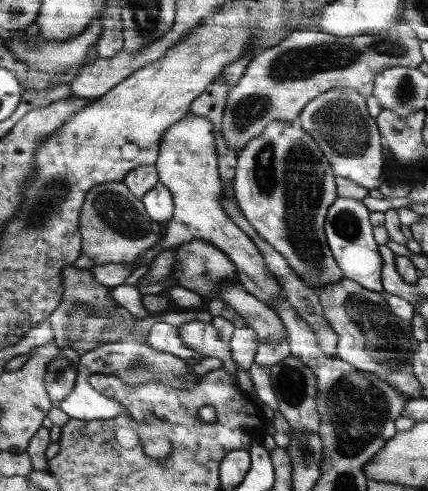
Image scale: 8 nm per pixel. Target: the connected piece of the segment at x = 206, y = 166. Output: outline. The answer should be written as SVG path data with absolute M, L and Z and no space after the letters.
M188 113L176 124L172 125L163 134L159 148L159 158L155 162L159 174L160 184L172 193L174 210L172 218L166 222L167 235L161 238L143 257L138 257L132 263L106 263L95 265L92 274L96 282L103 286L114 288L126 283L133 271L141 266L150 264L163 250L186 243L192 239L204 239L223 250L228 258L238 267L240 285L250 294L254 294L260 302L272 307L272 301L282 297L285 293L279 285L275 274L267 266L266 260L260 254L259 247L255 245L244 231L236 226L235 222L223 209L220 197L224 196L226 186L223 184L219 173L219 161L215 153L215 140L219 132L213 124L203 116Z

